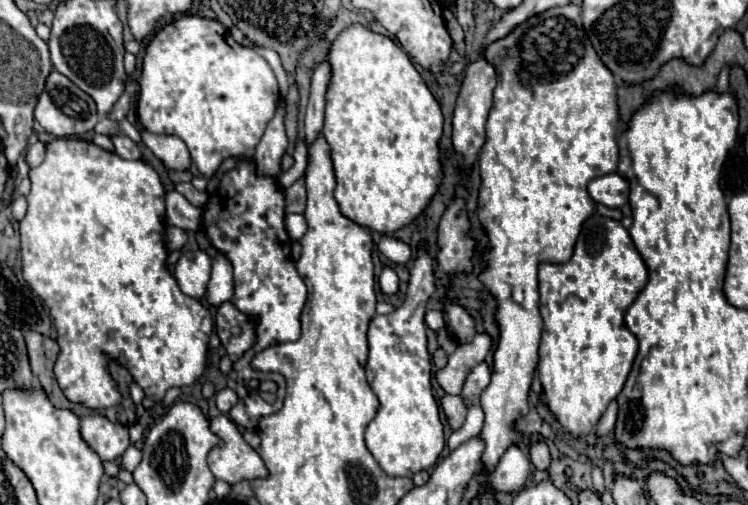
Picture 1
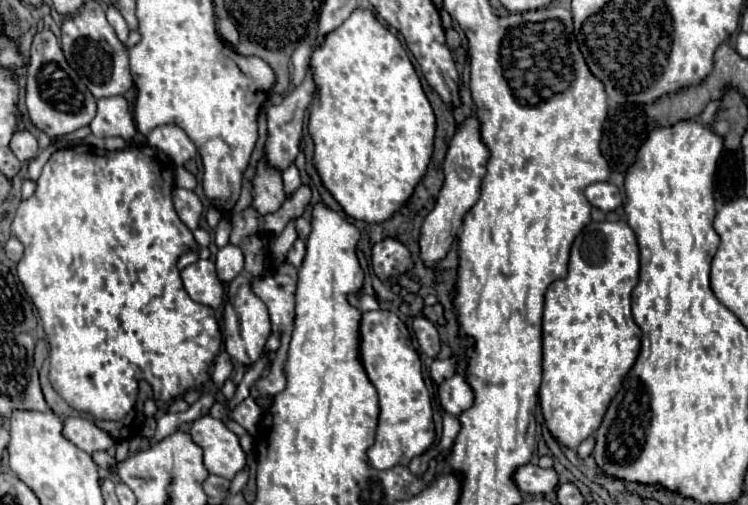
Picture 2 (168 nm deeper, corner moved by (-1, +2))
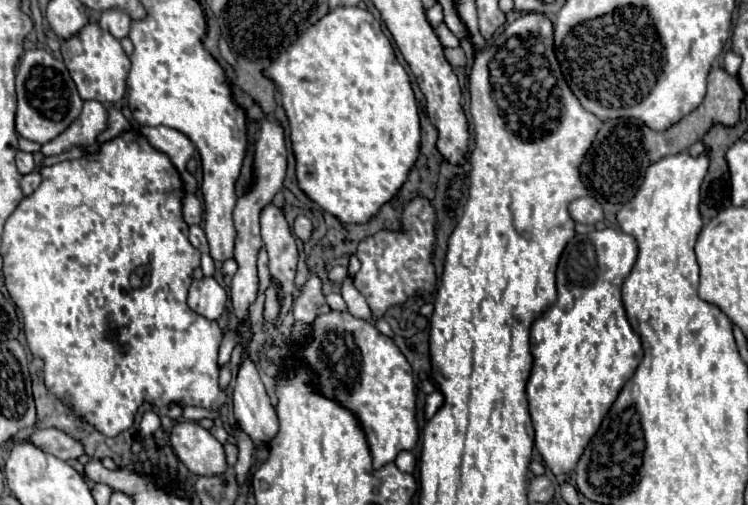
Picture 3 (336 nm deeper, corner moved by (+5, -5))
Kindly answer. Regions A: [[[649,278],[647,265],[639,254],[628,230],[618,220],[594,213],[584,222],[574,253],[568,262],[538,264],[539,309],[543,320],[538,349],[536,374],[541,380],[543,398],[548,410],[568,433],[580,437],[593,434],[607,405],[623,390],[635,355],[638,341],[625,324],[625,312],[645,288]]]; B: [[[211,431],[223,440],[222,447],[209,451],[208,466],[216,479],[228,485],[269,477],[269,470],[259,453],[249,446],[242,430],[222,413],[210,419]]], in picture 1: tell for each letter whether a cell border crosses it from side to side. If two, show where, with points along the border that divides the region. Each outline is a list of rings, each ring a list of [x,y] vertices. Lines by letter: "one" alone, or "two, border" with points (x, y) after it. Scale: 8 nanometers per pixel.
A: one
B: one

